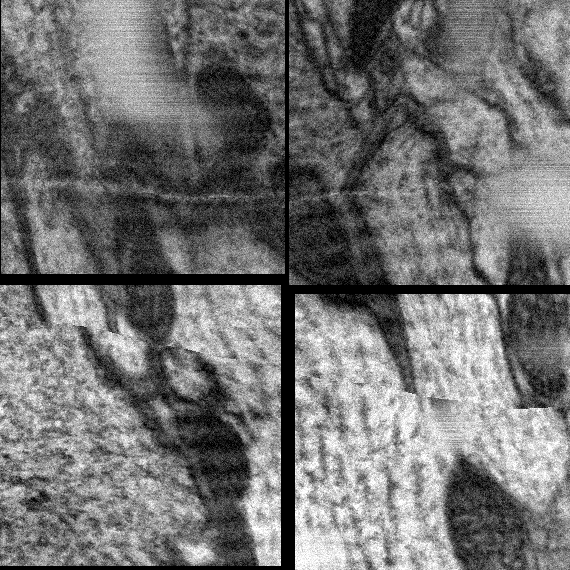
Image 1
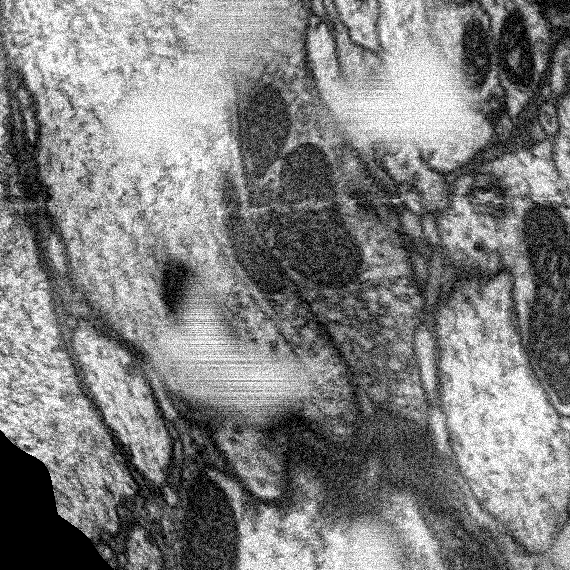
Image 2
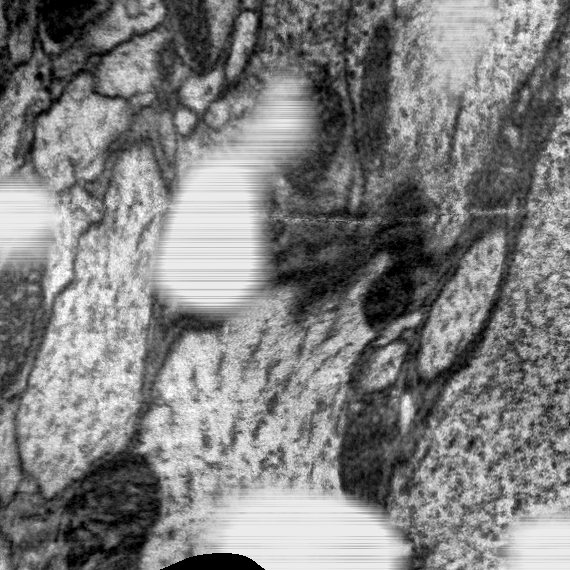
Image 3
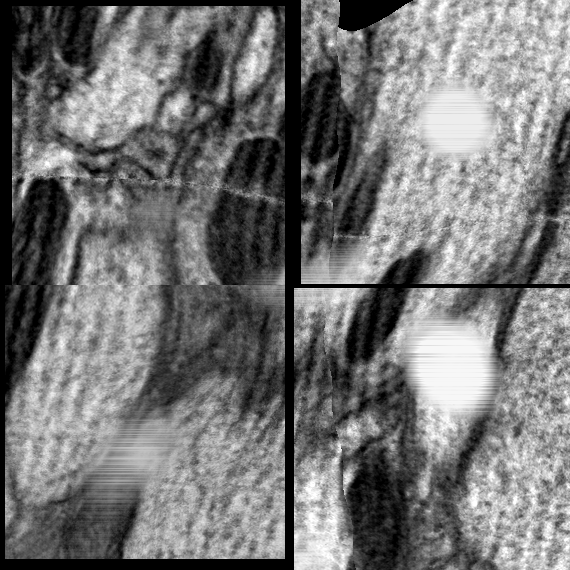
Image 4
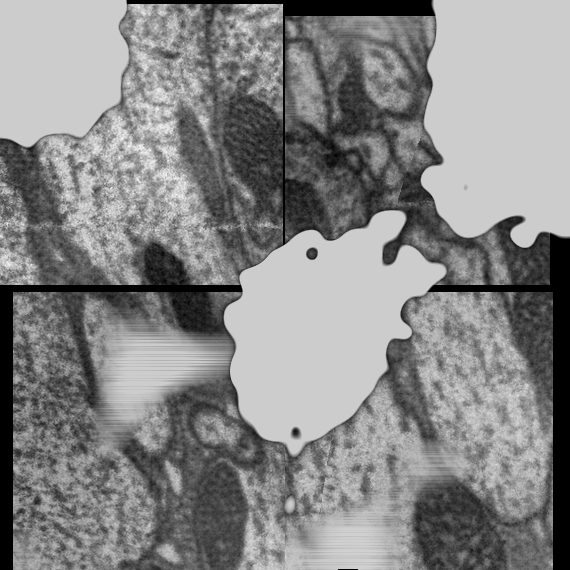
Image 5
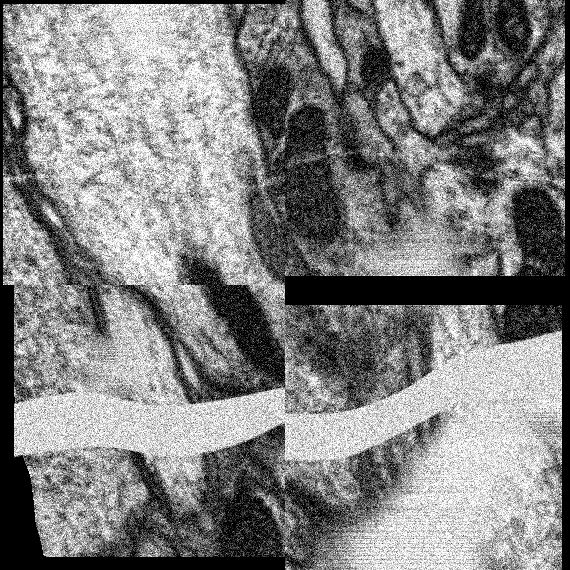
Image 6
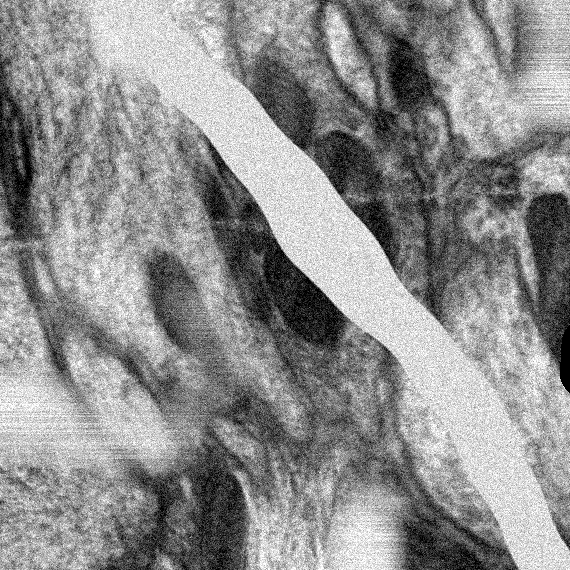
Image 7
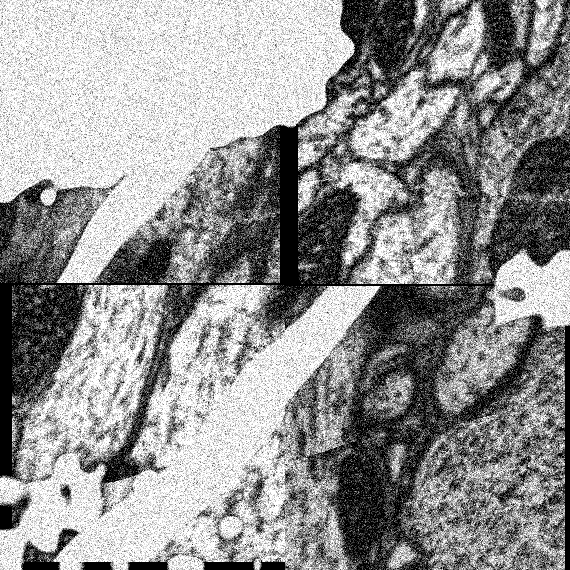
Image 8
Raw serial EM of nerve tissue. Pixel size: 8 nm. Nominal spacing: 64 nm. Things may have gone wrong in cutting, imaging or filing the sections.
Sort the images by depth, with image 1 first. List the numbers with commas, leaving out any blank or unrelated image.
1, 3, 8, 5, 4, 7, 2, 6

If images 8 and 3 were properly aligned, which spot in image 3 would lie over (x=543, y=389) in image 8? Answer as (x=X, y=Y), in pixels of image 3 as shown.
(x=505, y=368)

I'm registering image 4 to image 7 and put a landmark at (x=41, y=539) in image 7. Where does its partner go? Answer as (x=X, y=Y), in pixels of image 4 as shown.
(x=569, y=546)

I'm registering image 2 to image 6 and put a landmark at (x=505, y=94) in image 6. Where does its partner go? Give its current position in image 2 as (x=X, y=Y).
(x=515, y=123)

